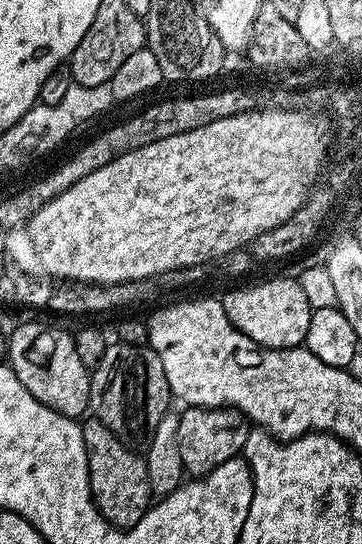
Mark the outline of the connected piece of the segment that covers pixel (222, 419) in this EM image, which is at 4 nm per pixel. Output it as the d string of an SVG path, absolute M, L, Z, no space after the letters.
M183 407L178 417L178 441L185 475L204 478L209 472L216 470L216 466L239 455L246 447L250 431L251 421L237 408Z

